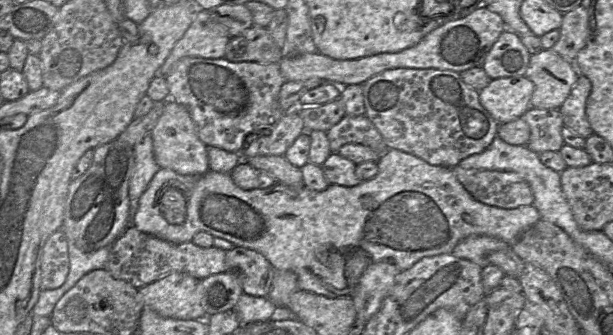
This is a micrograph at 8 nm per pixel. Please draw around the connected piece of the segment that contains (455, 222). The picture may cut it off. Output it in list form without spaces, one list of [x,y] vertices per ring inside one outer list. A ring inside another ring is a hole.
[[[387,149],[377,162],[378,173],[369,180],[361,181],[353,187],[332,185],[323,191],[314,191],[306,186],[291,187],[276,182],[265,189],[243,190],[238,187],[230,173],[220,173],[209,170],[203,175],[180,175],[173,170],[160,168],[153,176],[148,187],[139,198],[138,207],[132,213],[131,225],[139,231],[158,237],[173,244],[191,242],[198,232],[207,232],[213,237],[225,239],[235,247],[244,247],[261,253],[276,270],[292,271],[297,275],[298,288],[328,298],[353,298],[358,282],[368,266],[377,262],[387,262],[395,265],[399,271],[406,271],[425,257],[442,254],[452,254],[455,246],[471,235],[487,236],[499,239],[511,245],[528,228],[540,219],[538,210],[533,206],[521,206],[515,209],[502,209],[485,205],[475,200],[461,185],[452,168],[430,165],[424,160],[396,149]]]

